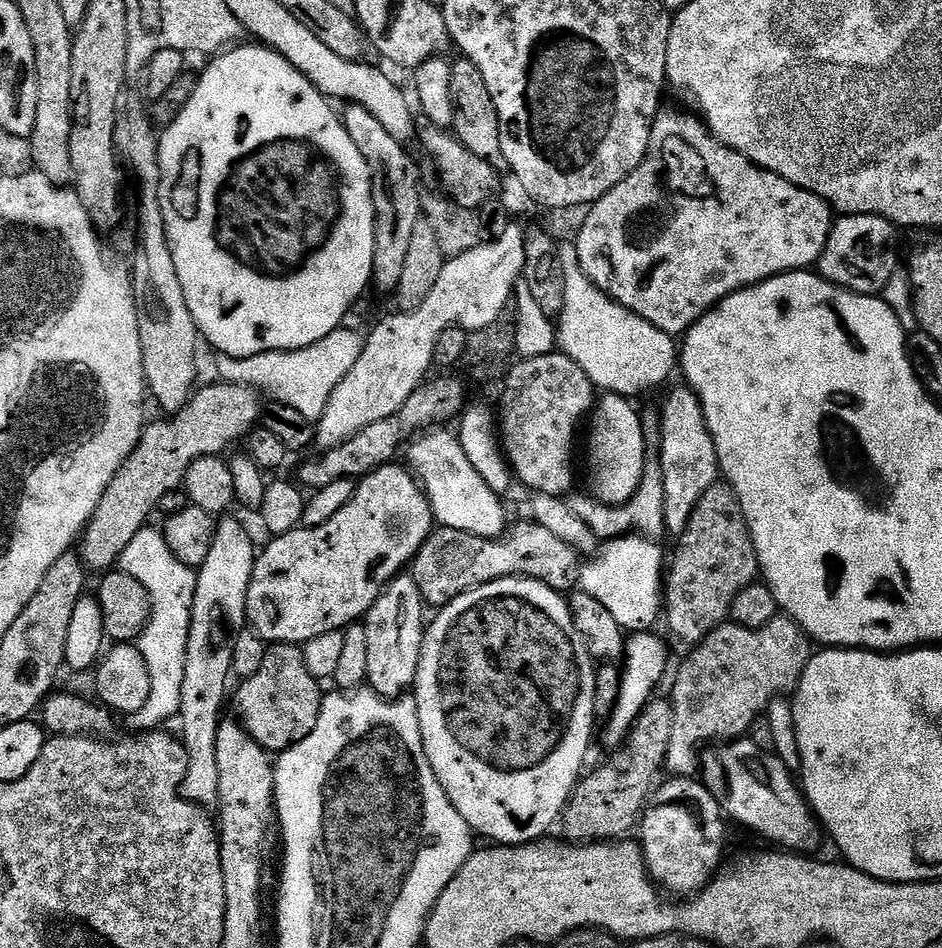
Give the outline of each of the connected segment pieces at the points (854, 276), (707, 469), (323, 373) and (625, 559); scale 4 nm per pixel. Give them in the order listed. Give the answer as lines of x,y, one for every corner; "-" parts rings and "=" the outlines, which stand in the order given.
841,215
835,221
832,237
818,261
819,275
832,284
860,292
865,298
883,293
884,288
898,276
900,236
897,225
881,216
=
687,386
676,388
664,404
660,422
660,461
658,467
664,477
664,523
676,538
683,537
694,510
710,489
717,487
721,461
716,459
716,443
704,417
700,399
=
348,327
335,328
330,334
326,334
326,338
319,340
317,344
311,344
308,348
299,348
293,352
263,352
246,358
225,359
223,361
225,363
224,372
228,375
225,377
230,378
233,384
241,384
247,388
261,390
266,394
270,392
277,396
275,399
279,403
288,404
294,410
299,410
306,418
318,422
324,417
324,411
334,394
334,390
348,377
350,370
354,370
358,358
364,353
365,337
359,336
354,329
=
625,534
609,539
605,543
608,545
599,549
600,561
592,570
592,580
585,579
582,584
583,592
598,598
598,602
618,618
620,627
632,634
649,631
653,627
651,624
662,616
666,566
664,570
663,550
652,540
655,539
644,534

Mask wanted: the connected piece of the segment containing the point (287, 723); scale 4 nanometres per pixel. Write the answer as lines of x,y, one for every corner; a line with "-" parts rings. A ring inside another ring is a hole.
272,644
265,651
262,670
254,676
249,676
243,681
240,693
236,696
236,704
240,707
238,713
243,726
270,754
283,754
302,742
312,733
314,726
318,726
320,707
324,704
324,696
320,688
321,681
316,680
310,672
304,657
303,647
294,644

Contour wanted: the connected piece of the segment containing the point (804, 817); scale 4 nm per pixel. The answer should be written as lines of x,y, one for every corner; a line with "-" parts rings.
752,738
725,743
723,748
720,764
728,783
727,815
774,840
781,849
808,850
804,848
814,847
820,840
820,832
822,836
822,828
805,789
796,785
793,769
787,762
767,747
759,748

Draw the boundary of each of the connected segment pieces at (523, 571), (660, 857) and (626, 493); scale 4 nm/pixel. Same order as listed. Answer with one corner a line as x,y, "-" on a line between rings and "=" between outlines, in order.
535,522
520,524
513,532
511,529
495,538
440,526
416,556
414,575
425,601
429,605
443,606
478,586
511,576
529,576
531,580
541,580
556,591
567,593
581,583
580,559
581,553
575,546
=
672,778
669,784
661,783
654,793
654,803
642,817
642,854
651,879
665,884
672,892
681,892
684,895
681,897
684,898
691,897
691,892
704,892
722,868
720,863
724,860
724,847
728,844
728,828
724,825
724,820
726,821
726,812
721,801
719,804
712,797
711,790
706,785
699,784
696,778
=
604,394
599,397
590,416
592,433
588,436
588,468
592,471
593,490
591,489
591,491
594,493
595,499
600,500
603,504
619,506
634,499
644,473
650,467
650,461
648,461
648,440
650,440
650,436
644,431
644,418
641,409
636,409
632,404
635,403
629,397

